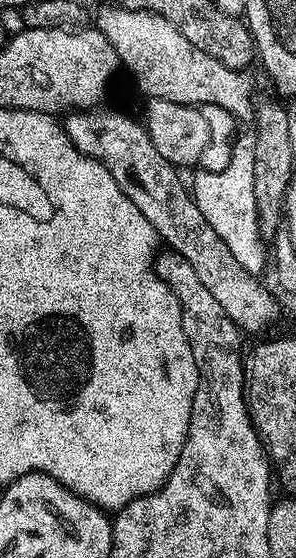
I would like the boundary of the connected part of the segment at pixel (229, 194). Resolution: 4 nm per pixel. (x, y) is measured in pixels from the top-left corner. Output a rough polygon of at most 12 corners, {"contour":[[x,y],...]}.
{"contour":[[241,134],[191,195],[254,275],[267,265],[254,193],[254,141]]}

